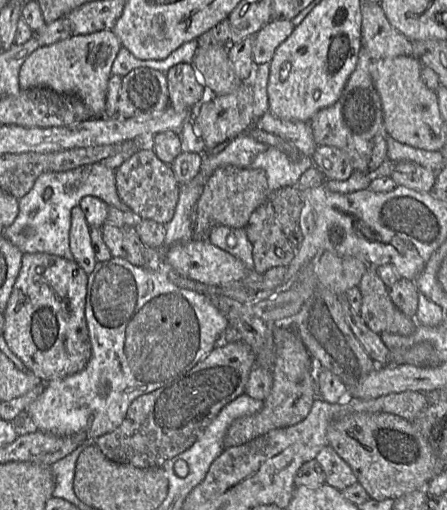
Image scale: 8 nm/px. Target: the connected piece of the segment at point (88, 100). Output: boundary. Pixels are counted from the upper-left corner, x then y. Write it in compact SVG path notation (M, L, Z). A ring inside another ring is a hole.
M113 30L71 35L54 44L41 46L22 64L19 86L21 89L46 87L61 94L76 95L93 113L94 118L104 116L111 67L121 47Z

